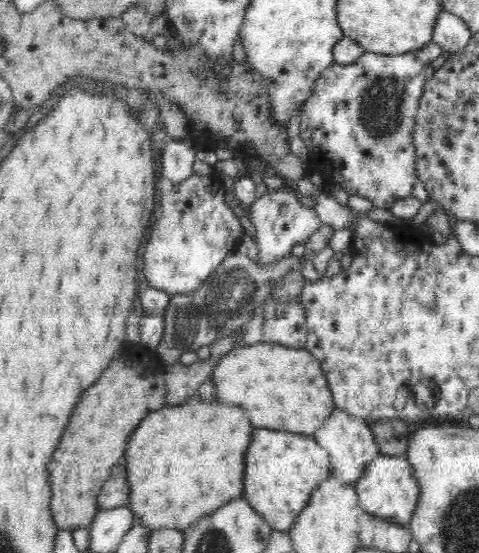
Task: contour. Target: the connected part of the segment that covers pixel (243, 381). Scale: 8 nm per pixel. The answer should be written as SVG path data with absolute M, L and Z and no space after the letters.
M260 343L229 351L211 371L217 402L246 410L256 428L276 428L312 435L328 420L335 408L320 363L305 349Z

